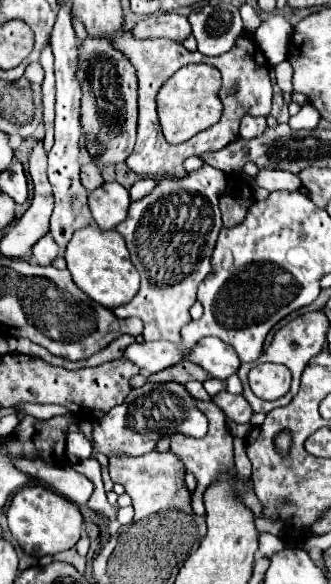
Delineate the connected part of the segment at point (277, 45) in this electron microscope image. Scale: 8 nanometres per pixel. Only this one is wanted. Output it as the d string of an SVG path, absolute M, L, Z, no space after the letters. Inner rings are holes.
M268 16L260 28L254 32L258 46L262 48L266 60L276 66L288 60L288 46L292 38L292 24L284 16Z

